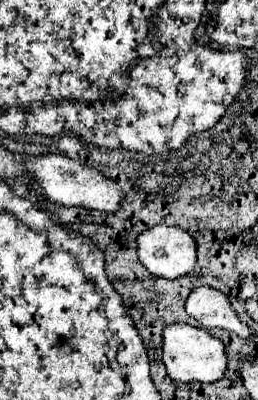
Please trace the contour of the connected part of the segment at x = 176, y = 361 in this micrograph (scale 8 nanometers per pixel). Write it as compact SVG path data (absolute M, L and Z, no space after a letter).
M169 324L163 332L163 362L167 366L167 374L177 384L191 382L217 382L227 368L225 346L221 340L209 336L201 328L193 328L187 324Z

